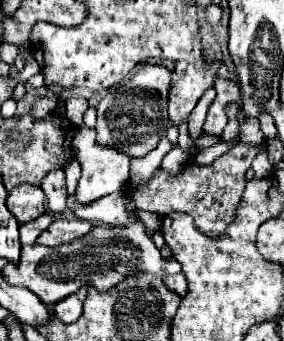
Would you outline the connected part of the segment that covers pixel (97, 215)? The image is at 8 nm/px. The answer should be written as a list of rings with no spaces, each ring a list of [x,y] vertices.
[[[111,194],[111,196],[103,196],[87,206],[79,204],[73,208],[73,214],[77,218],[95,222],[95,224],[109,224],[109,226],[119,226],[119,224],[127,224],[129,216],[125,212],[123,206],[123,196],[121,194]]]

